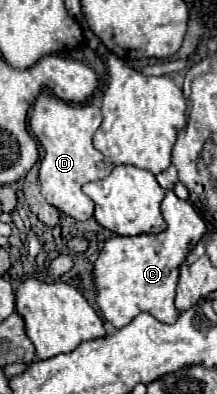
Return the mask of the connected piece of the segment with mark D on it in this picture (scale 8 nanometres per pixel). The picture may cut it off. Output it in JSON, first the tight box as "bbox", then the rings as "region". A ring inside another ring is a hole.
{"bbox":[29,90,113,220],"region":[[[43,90],[37,102],[33,104],[31,118],[29,118],[31,132],[39,140],[43,148],[41,168],[39,168],[39,182],[43,198],[55,206],[59,212],[75,220],[87,220],[93,216],[93,200],[83,194],[83,184],[103,180],[111,174],[113,162],[107,160],[99,150],[93,148],[91,138],[95,130],[101,126],[101,110],[91,104],[67,104]]]}

